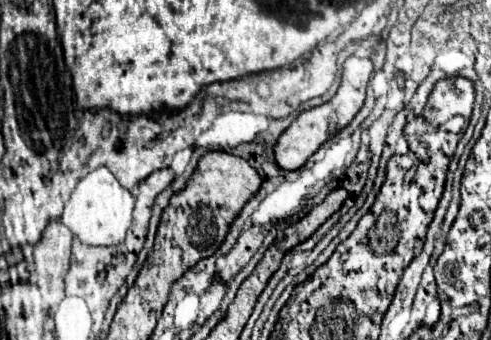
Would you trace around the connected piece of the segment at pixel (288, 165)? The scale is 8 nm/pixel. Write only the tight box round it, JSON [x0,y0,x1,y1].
[275,56,373,170]

